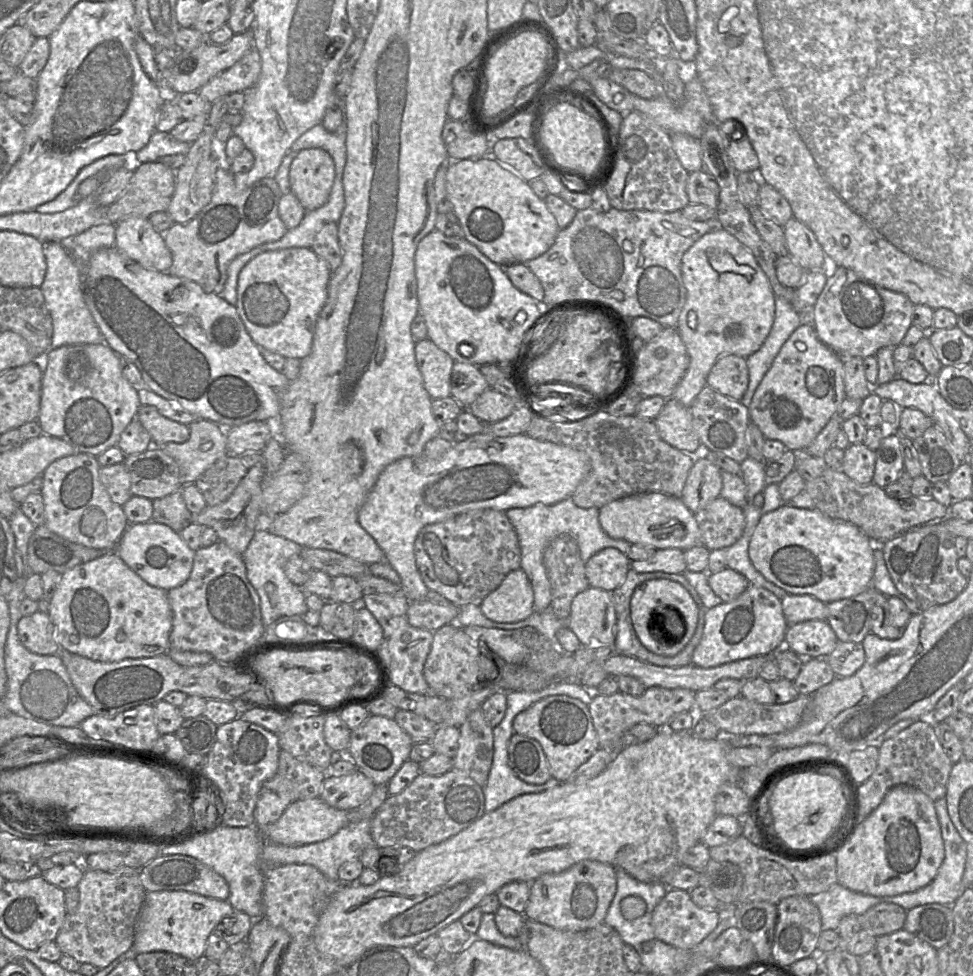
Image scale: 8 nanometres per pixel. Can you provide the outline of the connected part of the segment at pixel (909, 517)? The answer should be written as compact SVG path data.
M826 467L822 477L828 484L838 508L845 513L845 521L857 526L875 544L883 544L894 537L926 523L939 522L949 516L949 508L933 498L892 499L884 488L874 484L861 485L844 472Z

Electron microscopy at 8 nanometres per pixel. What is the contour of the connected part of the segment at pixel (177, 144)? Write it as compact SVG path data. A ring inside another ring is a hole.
M155 131L149 142L136 152L141 163L155 162L160 157L169 155L186 156L191 148L191 143L176 140L170 132Z

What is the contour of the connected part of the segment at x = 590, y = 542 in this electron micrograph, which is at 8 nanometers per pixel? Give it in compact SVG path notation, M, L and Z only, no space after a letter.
M571 497L563 499L555 504L546 505L537 503L529 507L511 508L505 511L506 516L510 520L518 536L521 549L520 568L522 568L526 573L533 589L534 611L529 617L519 622L502 623L494 622L487 618L483 614L480 605L466 604L459 606L456 623L463 628L479 625L484 628L487 627L500 630L517 630L519 628L522 629L530 626L535 628L539 634L542 634L550 643L552 648L560 649L556 633L560 628L567 626L567 620L558 618L549 608L552 599L551 584L543 562L544 552L548 545L556 537L562 534L568 534L576 539L580 550L580 556L584 563L586 563L593 555L605 548L616 548L622 553L628 555L631 546L633 545L625 540L611 538L602 529L599 523L599 511L600 508L596 507L587 509L578 507Z

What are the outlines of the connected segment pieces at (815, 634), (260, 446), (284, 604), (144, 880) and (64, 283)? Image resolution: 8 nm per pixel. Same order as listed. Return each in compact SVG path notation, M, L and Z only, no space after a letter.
M808 620L788 626L784 647L804 659L826 658L838 642L826 620Z
M250 421L226 430L228 454L242 456L249 452L262 452L273 436L266 421Z
M256 530L247 549L242 555L246 575L260 597L260 607L264 626L282 617L301 616L308 611L306 593L292 583L285 574L286 562L294 555L300 555L302 546L267 530Z
M159 855L139 870L139 879L146 892L187 891L218 900L228 900L227 881L212 868L186 855Z
M43 242L43 250L46 260L46 274L39 288L52 319L53 335L50 348L101 342L101 332L83 298L83 272L77 267L75 259L60 242Z

